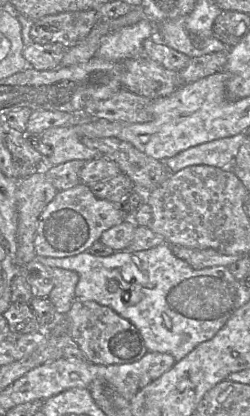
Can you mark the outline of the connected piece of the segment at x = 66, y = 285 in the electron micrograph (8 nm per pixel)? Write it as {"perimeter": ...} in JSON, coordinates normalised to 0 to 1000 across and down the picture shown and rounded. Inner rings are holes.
{"perimeter":[[[192,644],[216,690],[192,719],[216,736],[232,762],[260,762],[300,716],[300,690],[316,673],[304,654],[240,644]]]}

